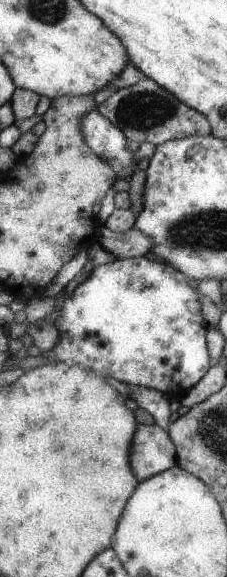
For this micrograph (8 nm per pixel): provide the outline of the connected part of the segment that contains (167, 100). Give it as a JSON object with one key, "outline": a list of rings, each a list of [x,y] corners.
{"outline":[[[148,78],[114,91],[105,101],[97,105],[95,110],[123,132],[125,139],[139,144],[150,142],[156,146],[168,140],[210,134],[211,127],[204,115],[194,111]]]}

